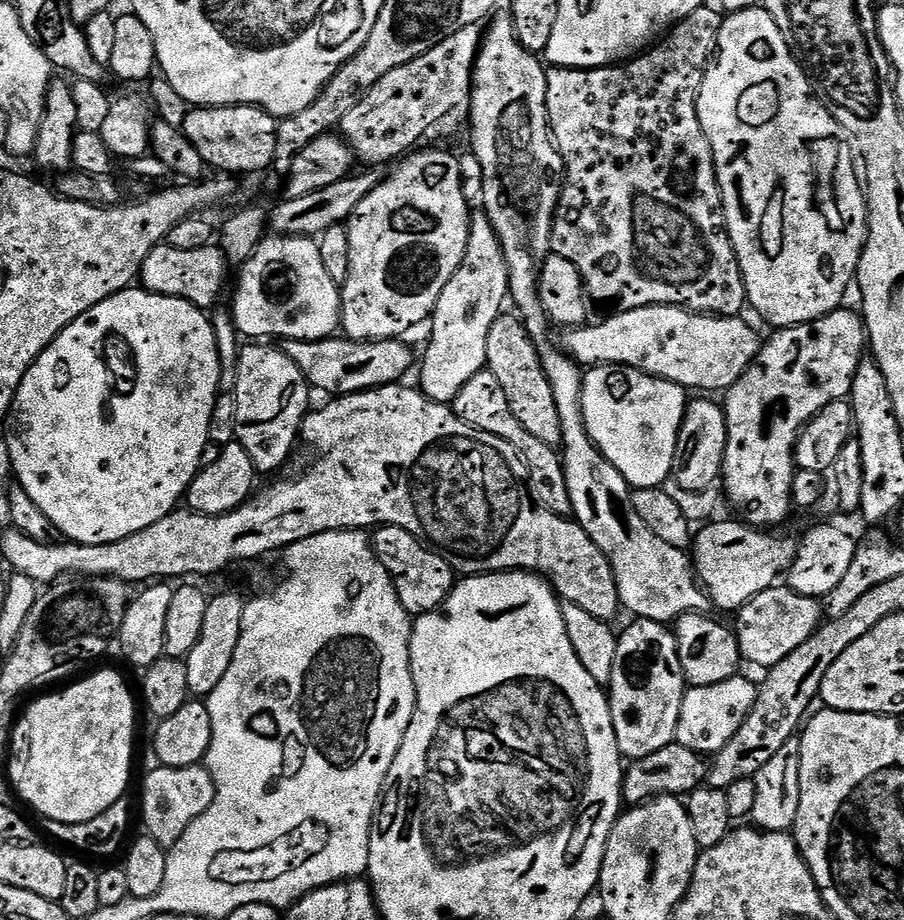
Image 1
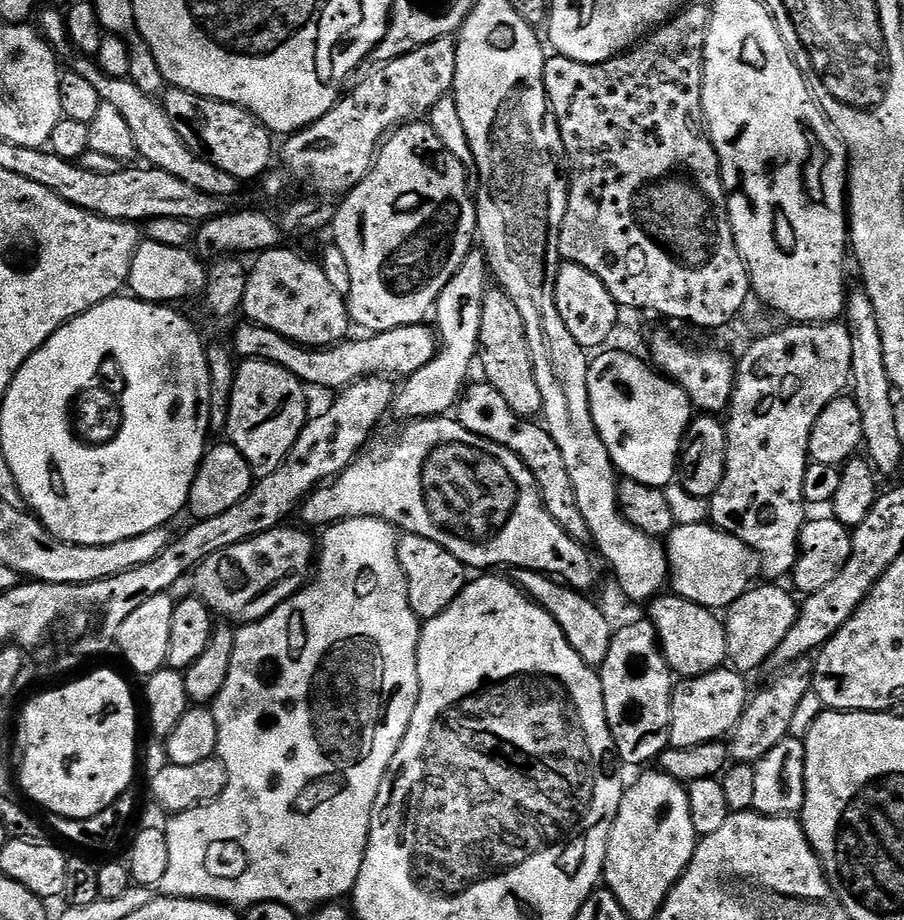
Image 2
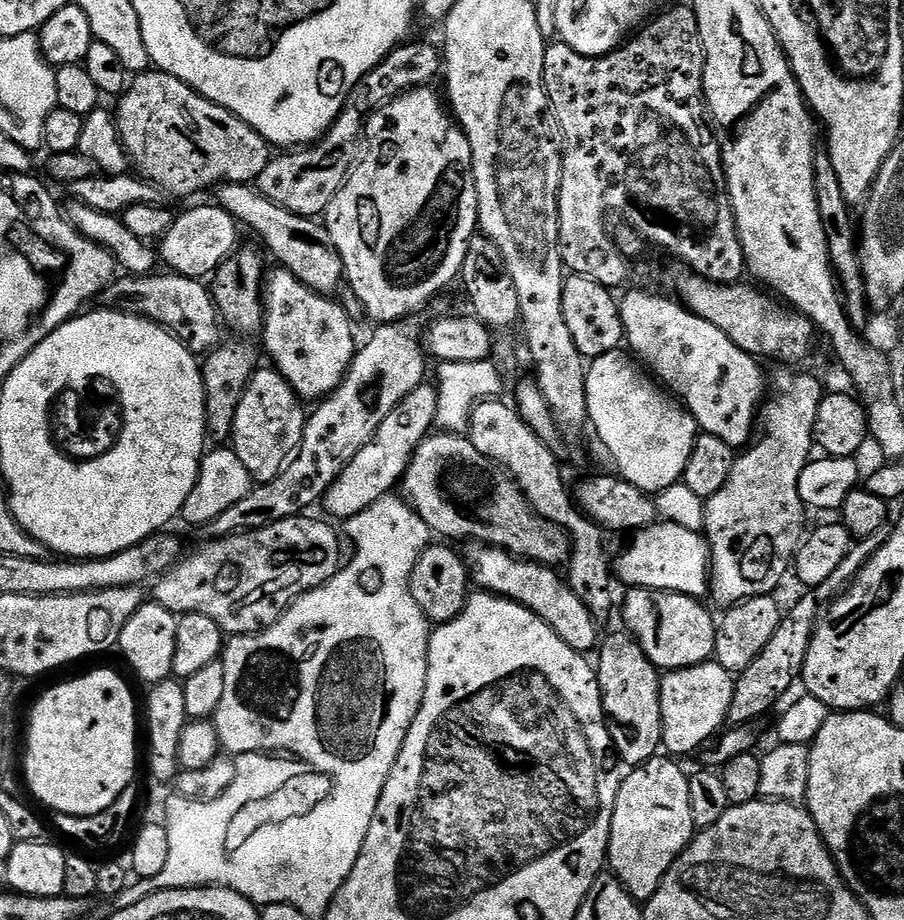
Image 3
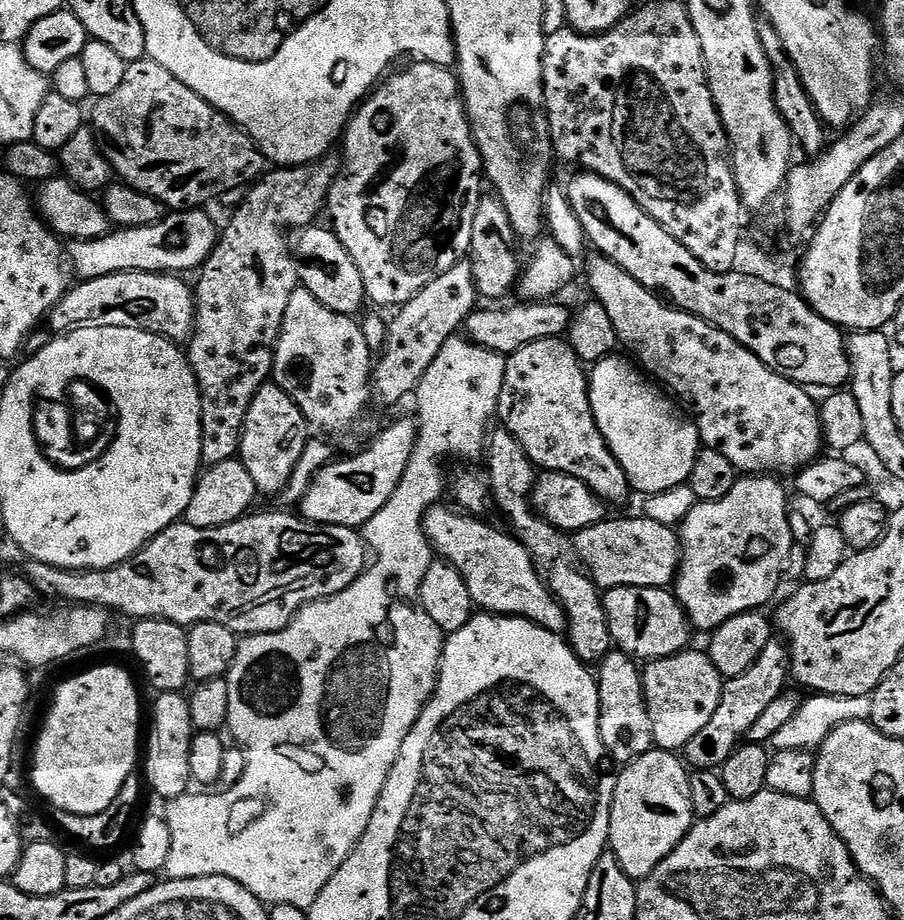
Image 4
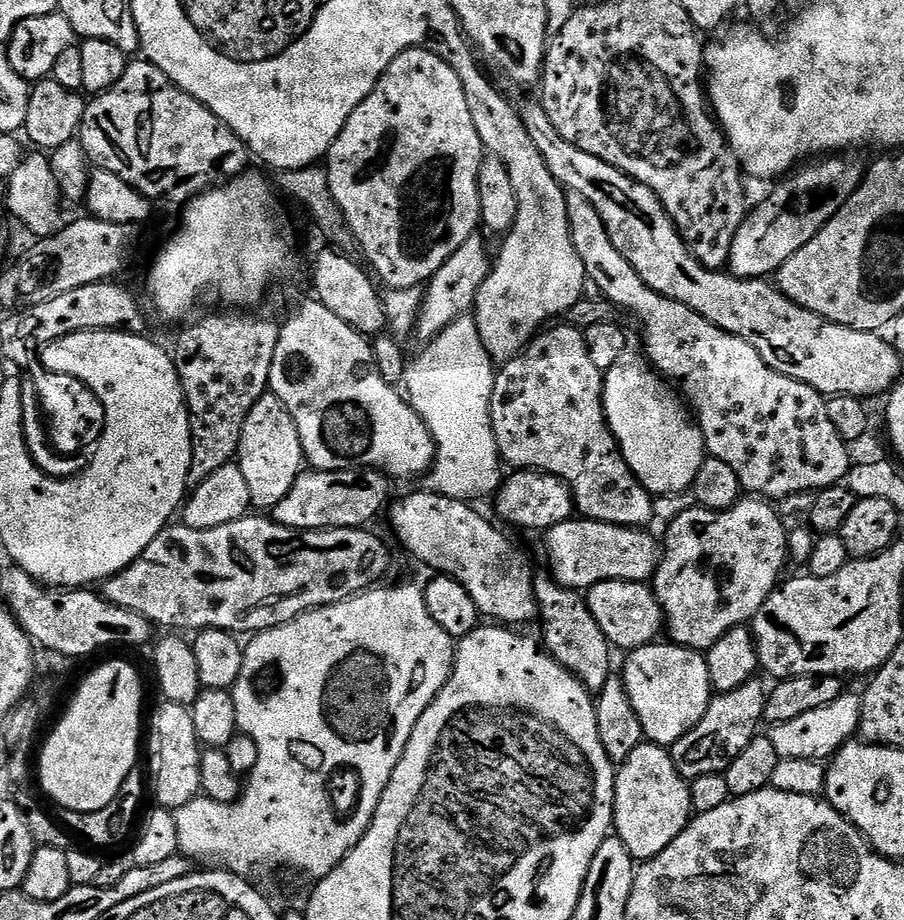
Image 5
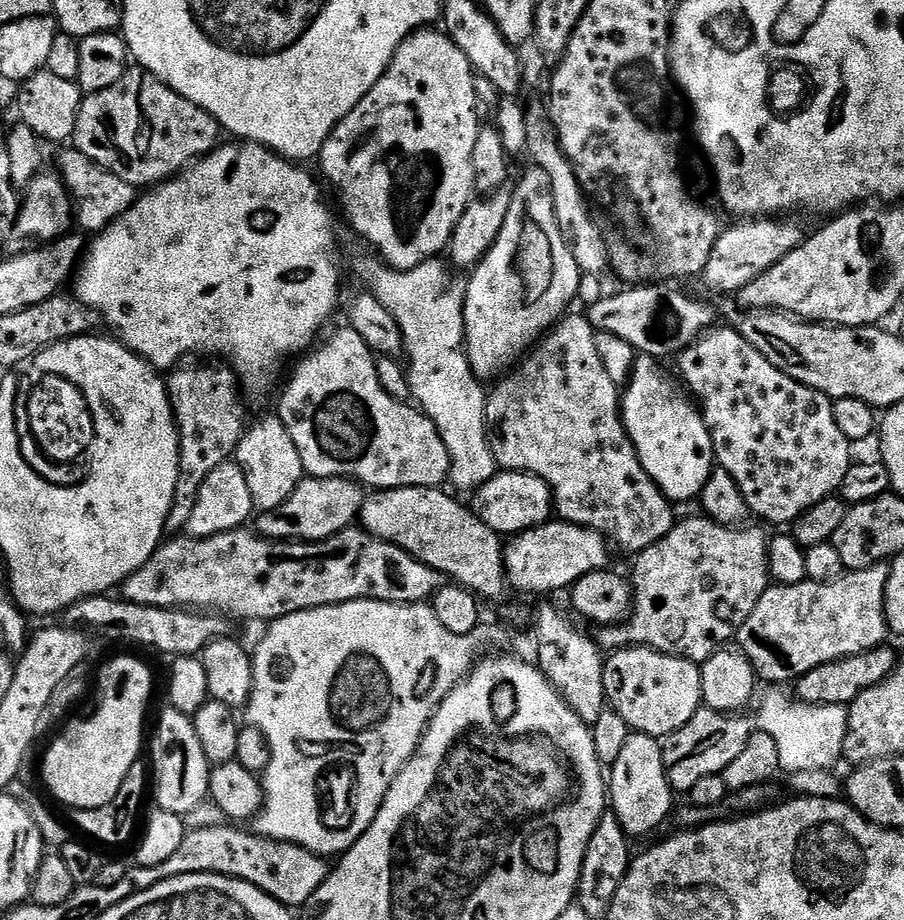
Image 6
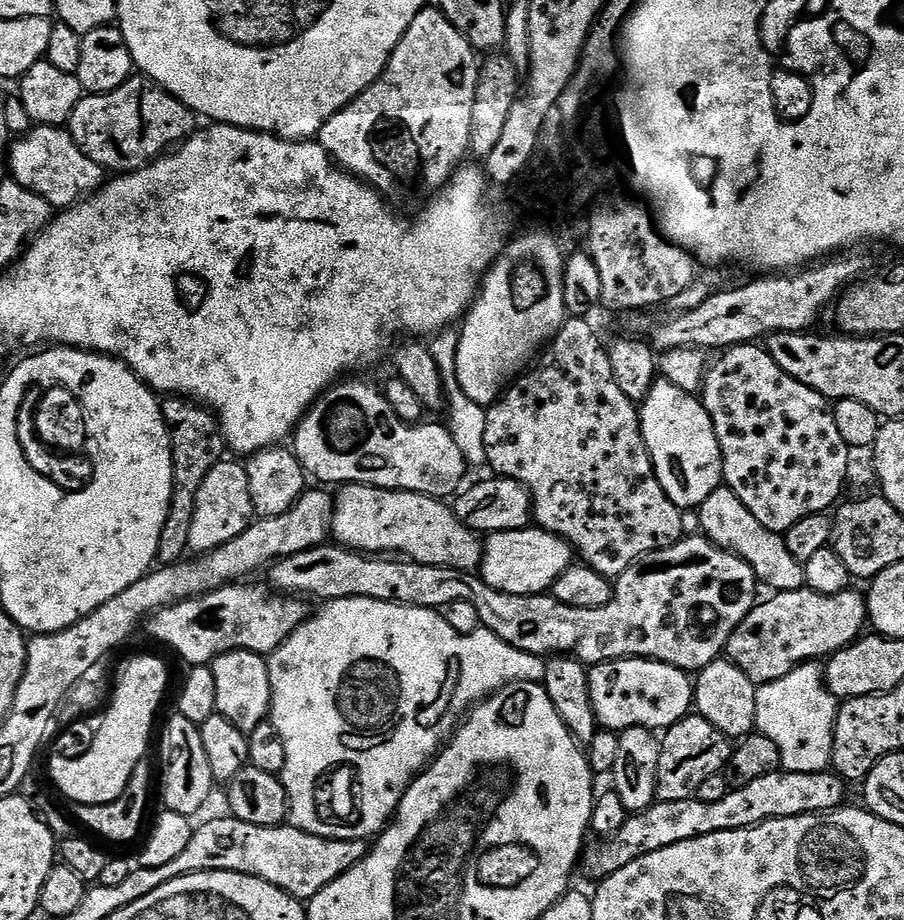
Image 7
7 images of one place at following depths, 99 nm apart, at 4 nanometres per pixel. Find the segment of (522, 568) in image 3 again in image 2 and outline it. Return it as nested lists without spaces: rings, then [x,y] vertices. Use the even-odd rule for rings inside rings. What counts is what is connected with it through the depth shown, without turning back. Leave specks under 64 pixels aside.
[[[517,571],[514,582],[528,595],[528,599],[533,600],[542,610],[546,610],[546,614],[550,614],[550,618],[554,618],[554,622],[558,622],[566,642],[570,642],[570,646],[574,646],[574,650],[589,666],[599,666],[606,662],[606,654],[610,654],[613,632],[595,599],[565,586],[561,581],[546,576],[543,572]]]

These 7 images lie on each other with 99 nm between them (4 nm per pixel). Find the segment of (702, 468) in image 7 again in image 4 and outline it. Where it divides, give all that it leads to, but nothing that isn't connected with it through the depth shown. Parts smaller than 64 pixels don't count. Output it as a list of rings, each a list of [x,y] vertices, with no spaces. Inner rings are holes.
[[[620,354],[591,365],[588,397],[598,430],[602,430],[602,438],[606,438],[629,485],[644,492],[645,497],[686,484],[702,447],[695,419],[684,417],[681,409],[659,390],[631,359],[623,360]]]

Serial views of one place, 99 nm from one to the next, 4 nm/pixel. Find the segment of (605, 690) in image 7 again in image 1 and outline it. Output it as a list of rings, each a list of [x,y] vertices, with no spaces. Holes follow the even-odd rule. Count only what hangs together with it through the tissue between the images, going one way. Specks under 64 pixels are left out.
[[[744,674],[731,676],[726,682],[714,686],[689,687],[682,698],[682,710],[678,714],[678,730],[675,743],[701,754],[715,754],[738,734],[742,722],[750,714],[756,701],[757,685],[751,684]]]

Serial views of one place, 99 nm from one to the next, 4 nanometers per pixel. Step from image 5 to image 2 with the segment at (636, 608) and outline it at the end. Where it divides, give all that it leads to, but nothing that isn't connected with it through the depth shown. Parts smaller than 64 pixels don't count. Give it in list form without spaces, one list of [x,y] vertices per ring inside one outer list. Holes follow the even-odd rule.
[[[661,594],[651,601],[650,619],[656,627],[656,637],[660,639],[666,662],[677,677],[701,676],[725,667],[728,658],[726,630],[723,619],[713,609],[703,608],[675,594]]]

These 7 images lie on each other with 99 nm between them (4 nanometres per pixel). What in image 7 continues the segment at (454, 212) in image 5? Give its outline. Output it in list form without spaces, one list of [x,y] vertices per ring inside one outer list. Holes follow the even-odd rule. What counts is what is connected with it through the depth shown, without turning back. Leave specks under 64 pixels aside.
[[[426,7],[416,15],[414,22],[410,22],[379,78],[322,126],[318,143],[344,171],[351,172],[389,201],[431,201],[451,185],[456,169],[465,163],[464,155],[469,155],[474,90],[478,86],[479,73],[477,49],[454,30],[439,8]]]

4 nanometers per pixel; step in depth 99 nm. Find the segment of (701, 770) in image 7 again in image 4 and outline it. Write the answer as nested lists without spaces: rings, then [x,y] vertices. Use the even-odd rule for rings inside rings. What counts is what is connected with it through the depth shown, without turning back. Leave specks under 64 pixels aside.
[[[773,638],[766,642],[766,650],[762,650],[758,662],[754,662],[750,670],[725,679],[714,718],[710,718],[710,723],[703,730],[698,730],[694,738],[690,738],[682,750],[683,759],[696,770],[719,770],[726,758],[730,758],[730,754],[734,754],[734,750],[740,747],[750,726],[754,726],[754,721],[766,711],[766,706],[770,706],[770,702],[774,702],[774,698],[778,698],[778,694],[789,687],[788,680],[790,684],[788,645],[783,639]]]

